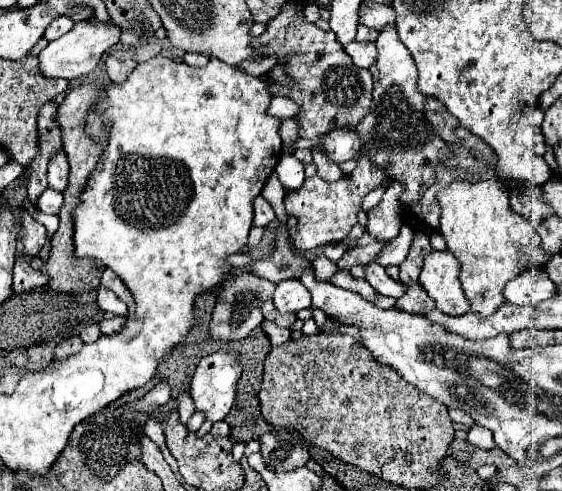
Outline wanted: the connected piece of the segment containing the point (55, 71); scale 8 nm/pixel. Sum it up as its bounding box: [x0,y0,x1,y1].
[39,16,121,80]

